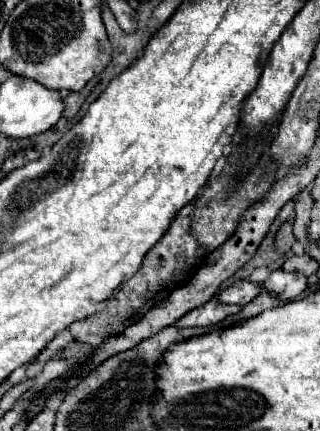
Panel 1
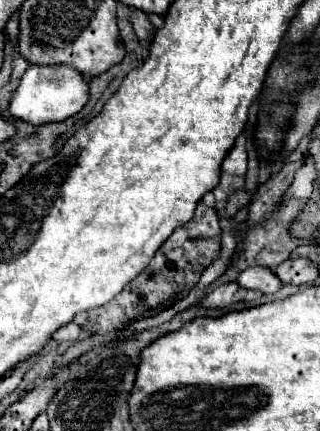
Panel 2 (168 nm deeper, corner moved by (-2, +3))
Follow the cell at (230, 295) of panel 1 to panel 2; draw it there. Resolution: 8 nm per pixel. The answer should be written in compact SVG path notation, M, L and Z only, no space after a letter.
M251 267L251 269L245 269L237 283L245 289L257 289L261 293L275 293L283 283L279 281L279 277L275 277L275 273L271 273L269 267Z

